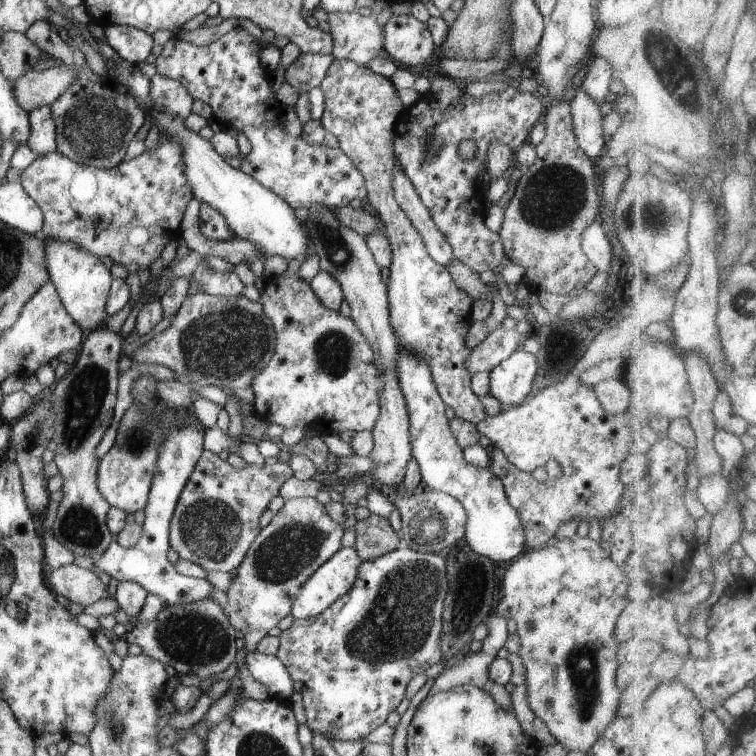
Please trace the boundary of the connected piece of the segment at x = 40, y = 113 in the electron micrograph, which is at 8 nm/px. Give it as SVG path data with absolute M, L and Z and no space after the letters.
M50 105L31 110L28 114L30 136L26 145L42 156L56 151L56 127Z

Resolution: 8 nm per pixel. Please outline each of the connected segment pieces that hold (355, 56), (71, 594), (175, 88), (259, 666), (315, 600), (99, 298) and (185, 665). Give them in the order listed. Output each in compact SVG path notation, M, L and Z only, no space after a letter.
M358 10L328 13L333 38L332 55L367 66L376 55L383 53L383 27L374 14L362 16Z
M68 564L52 570L48 584L55 594L62 594L70 602L88 606L98 601L108 600L108 587L96 576L92 569Z
M156 73L150 80L150 104L154 110L185 119L192 113L194 99L177 80Z
M256 651L245 656L246 666L254 680L268 688L271 697L288 701L295 692L292 678L276 655L265 655Z
M342 547L332 558L329 558L322 566L319 566L314 574L307 578L301 586L298 598L295 598L291 610L294 619L314 618L322 614L335 600L346 594L356 578L358 578L358 566L362 564L354 547Z
M56 238L43 240L44 254L46 254L46 270L49 280L56 287L56 292L66 309L66 312L80 325L82 330L100 329L108 321L106 314L106 302L110 294L113 278L110 270L106 268L102 260L88 250L82 250L82 246L76 246L74 242L60 242Z
M212 598L196 604L167 605L154 620L139 622L130 632L120 632L130 644L137 644L142 652L154 660L173 666L177 674L192 674L202 679L215 676L235 662L237 639L235 628L227 613Z

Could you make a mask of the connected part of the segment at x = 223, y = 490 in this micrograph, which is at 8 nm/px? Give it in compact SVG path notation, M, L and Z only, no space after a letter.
M202 451L194 472L188 478L186 486L182 489L180 498L176 503L174 514L169 526L169 544L179 558L194 564L198 564L207 573L224 572L234 573L246 558L246 553L258 534L261 527L258 520L264 511L268 510L268 504L272 498L279 495L280 487L292 476L292 468L289 464L276 462L273 465L258 466L247 465L244 468L235 468L210 451Z

